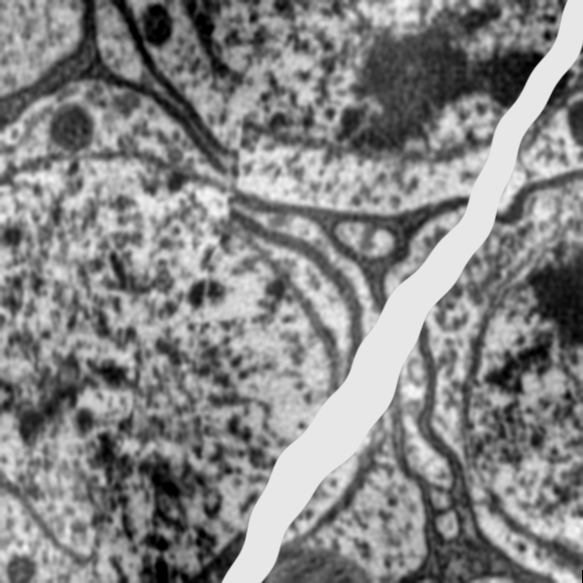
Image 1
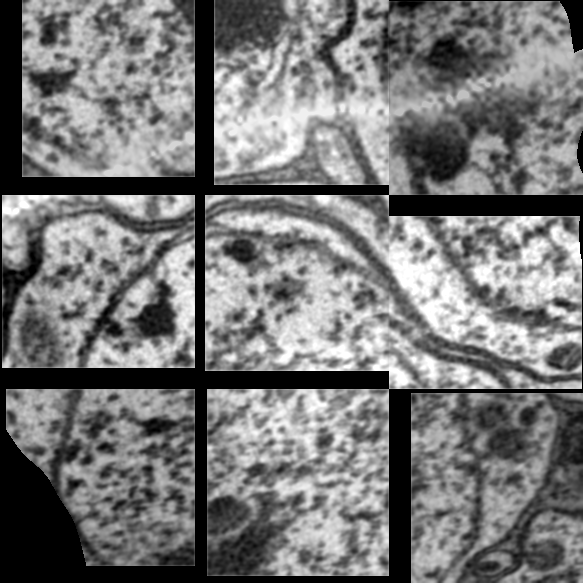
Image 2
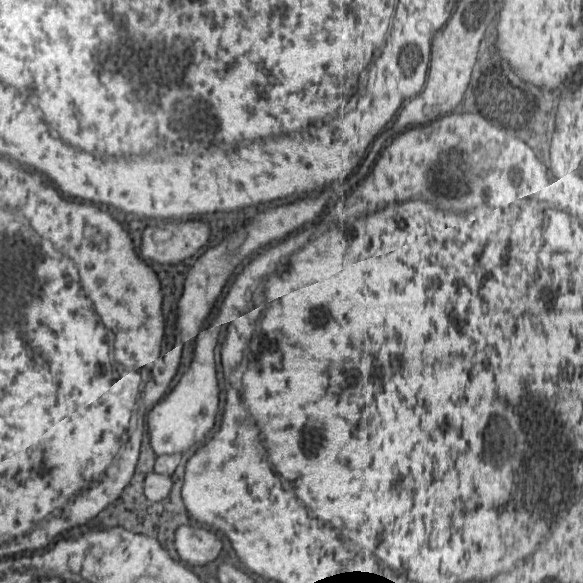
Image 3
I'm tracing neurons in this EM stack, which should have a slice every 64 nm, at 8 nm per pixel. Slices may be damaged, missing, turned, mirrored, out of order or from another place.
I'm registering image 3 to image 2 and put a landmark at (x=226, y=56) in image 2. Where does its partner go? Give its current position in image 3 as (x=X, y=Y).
(x=39, y=299)

